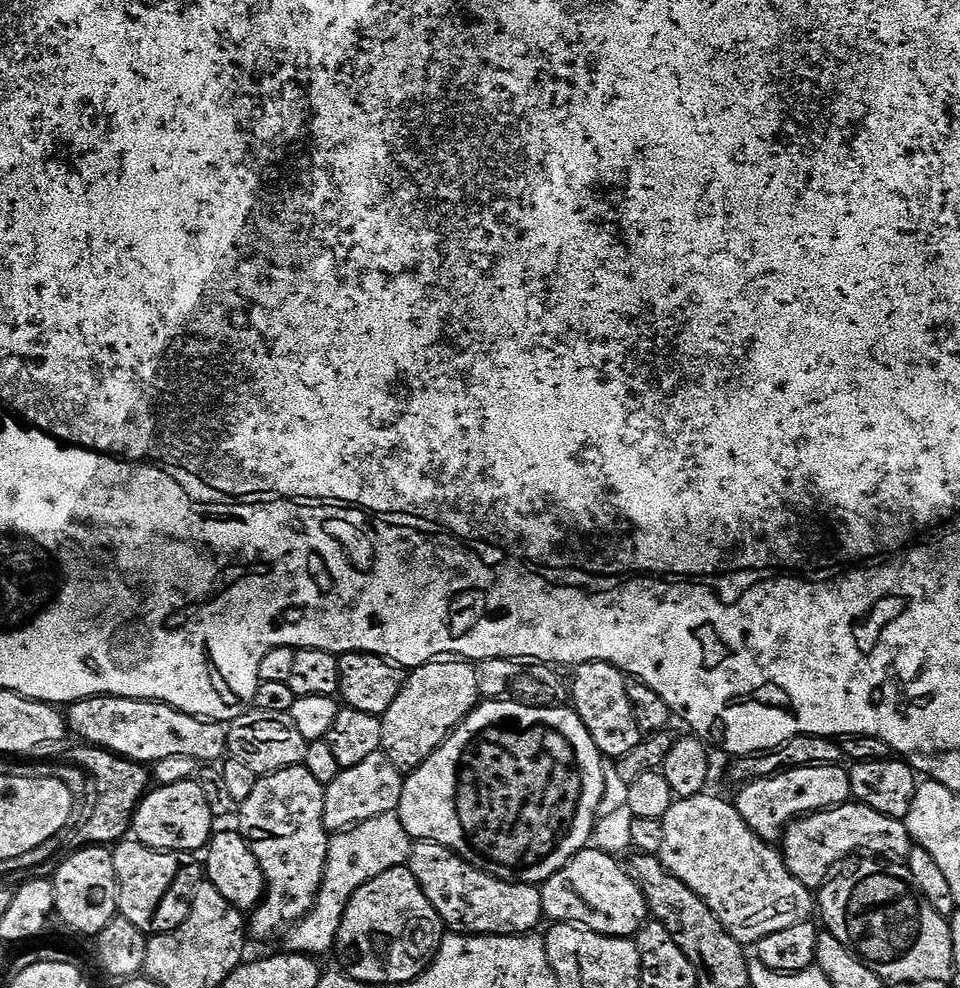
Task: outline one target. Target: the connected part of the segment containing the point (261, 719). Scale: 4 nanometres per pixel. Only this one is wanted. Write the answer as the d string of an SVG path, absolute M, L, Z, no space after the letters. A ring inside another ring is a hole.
M246 710L237 720L227 725L228 752L230 756L250 766L256 777L269 776L272 772L286 770L303 765L306 758L306 750L310 743L302 738L298 726L294 726L294 718L291 714L283 712L261 712L259 710Z

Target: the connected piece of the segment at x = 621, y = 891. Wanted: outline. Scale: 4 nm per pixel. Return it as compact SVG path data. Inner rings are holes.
M595 846L583 848L562 866L562 870L558 870L558 874L544 881L540 897L549 921L579 924L603 936L635 937L640 925L649 919L642 890L630 878L627 867L617 857Z

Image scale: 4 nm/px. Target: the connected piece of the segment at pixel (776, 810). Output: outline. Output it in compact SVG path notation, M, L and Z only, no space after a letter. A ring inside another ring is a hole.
M839 763L787 767L774 776L765 776L763 780L747 781L741 787L744 789L734 797L734 805L758 838L776 842L781 839L784 829L799 816L823 812L826 808L835 808L837 804L849 803L853 795L848 774L849 769Z

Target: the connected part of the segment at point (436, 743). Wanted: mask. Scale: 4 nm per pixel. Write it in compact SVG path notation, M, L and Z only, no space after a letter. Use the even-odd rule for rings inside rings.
M437 658L428 664L423 664L420 668L411 669L405 675L404 685L398 698L394 698L390 710L384 712L380 721L382 726L381 749L384 755L390 758L390 762L394 762L394 766L400 768L401 772L407 774L413 772L418 766L422 766L422 762L426 762L426 758L430 758L434 750L442 747L448 735L475 710L477 704L481 703L481 673L475 672L472 668L475 667L463 658Z

